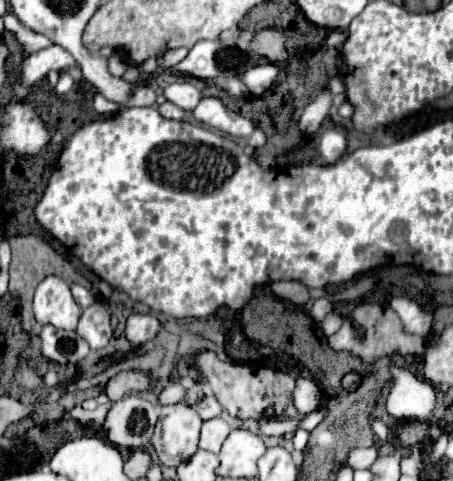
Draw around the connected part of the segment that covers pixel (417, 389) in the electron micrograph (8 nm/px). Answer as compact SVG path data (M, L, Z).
M393 368L391 370L391 374L393 374L393 388L391 388L391 392L389 392L389 396L387 396L387 412L391 414L391 416L395 416L395 418L415 418L420 421L424 421L428 418L429 414L431 414L434 409L436 402L436 394L437 391L429 382L425 382L423 378L419 378L417 374L413 374L413 372L409 372L409 370L405 370L405 368Z

